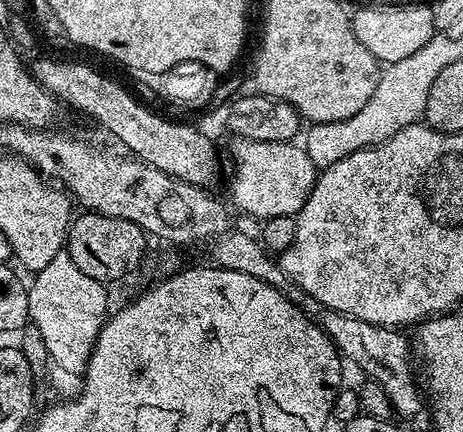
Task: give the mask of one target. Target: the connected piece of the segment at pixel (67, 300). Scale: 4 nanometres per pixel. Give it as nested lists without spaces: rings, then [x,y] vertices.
[[[66,251],[54,255],[54,259],[50,259],[50,263],[46,263],[46,267],[42,267],[31,280],[32,285],[30,281],[27,286],[28,315],[31,324],[36,324],[40,332],[45,351],[66,371],[83,374],[92,358],[100,329],[110,313],[105,282],[90,279]]]

